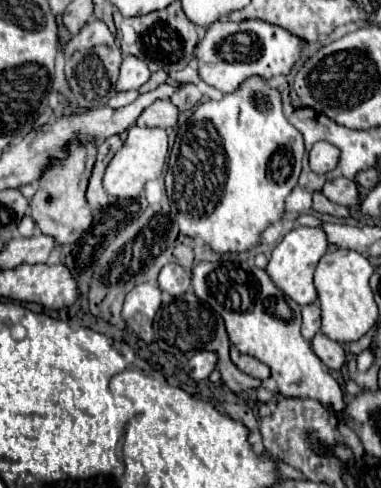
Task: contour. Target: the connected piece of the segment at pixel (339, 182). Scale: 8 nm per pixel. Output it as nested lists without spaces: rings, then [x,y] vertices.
[[[336,177],[328,183],[324,183],[322,195],[328,197],[332,203],[340,203],[340,205],[346,205],[346,207],[356,205],[360,201],[356,183],[352,183],[350,179],[344,179],[344,177]]]

